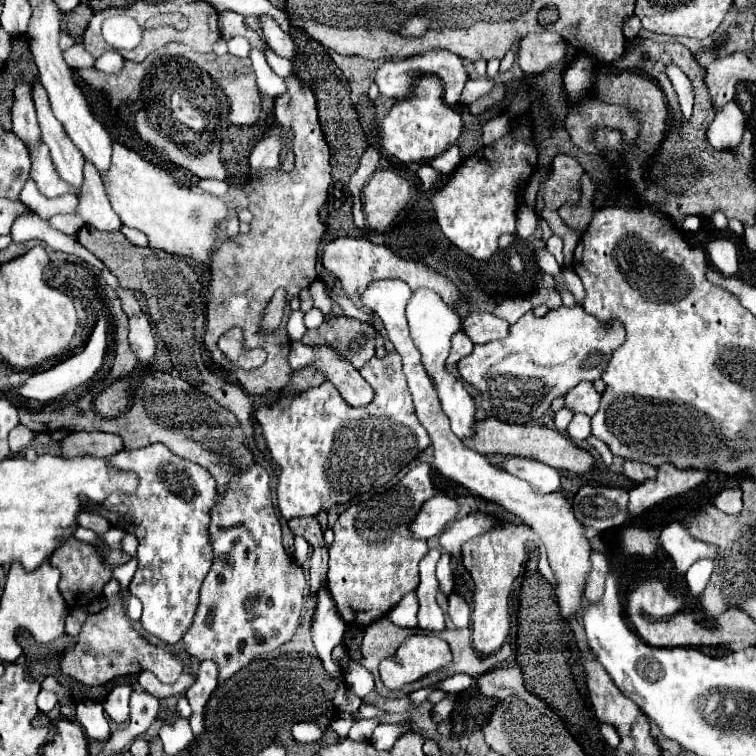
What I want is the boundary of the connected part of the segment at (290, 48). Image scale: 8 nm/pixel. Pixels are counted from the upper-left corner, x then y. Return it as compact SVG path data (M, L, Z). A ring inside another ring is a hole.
M262 15L262 29L264 29L264 35L266 35L266 39L268 39L270 49L272 49L276 55L280 55L280 57L284 57L284 59L290 59L290 61L296 59L298 49L296 49L294 39L292 39L290 35L286 35L272 17Z

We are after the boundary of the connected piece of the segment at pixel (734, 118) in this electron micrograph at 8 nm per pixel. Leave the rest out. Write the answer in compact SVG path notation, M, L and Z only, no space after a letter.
M728 103L706 129L706 141L716 149L734 149L744 133L746 117L736 103Z

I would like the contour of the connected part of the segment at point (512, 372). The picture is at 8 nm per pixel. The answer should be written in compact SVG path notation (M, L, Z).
M580 305L558 307L548 311L544 317L536 317L530 311L510 327L510 335L506 339L474 345L474 351L458 361L458 373L466 383L482 393L482 409L490 417L508 423L534 423L550 409L552 399L564 395L576 385L576 381L600 379L614 349L624 343L624 337L624 325L600 325L600 321L596 321L596 317L586 313Z

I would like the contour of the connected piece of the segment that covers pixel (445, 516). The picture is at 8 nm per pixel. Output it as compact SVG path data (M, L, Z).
M434 495L424 503L410 529L414 537L430 539L434 535L440 535L444 527L458 515L458 511L460 511L460 503L456 499L446 495Z

